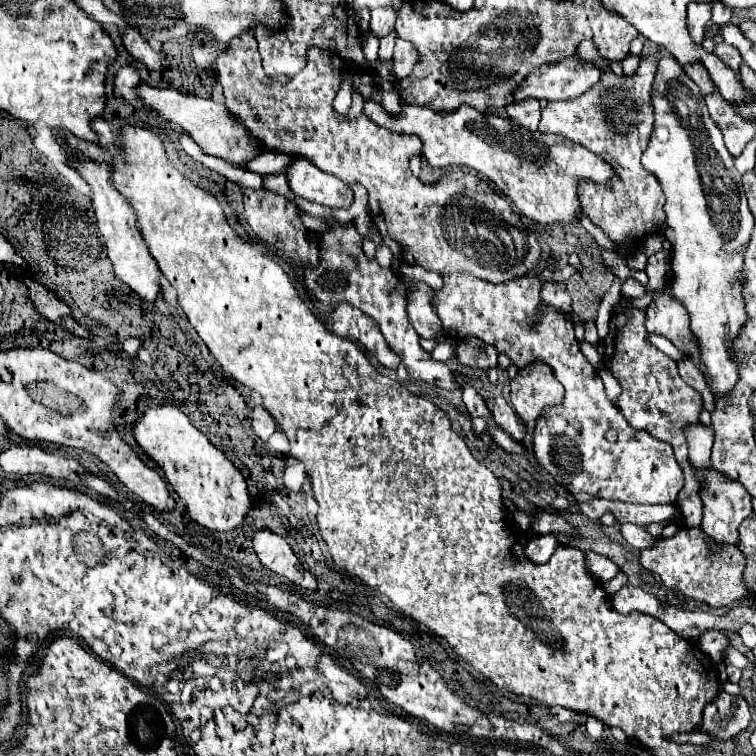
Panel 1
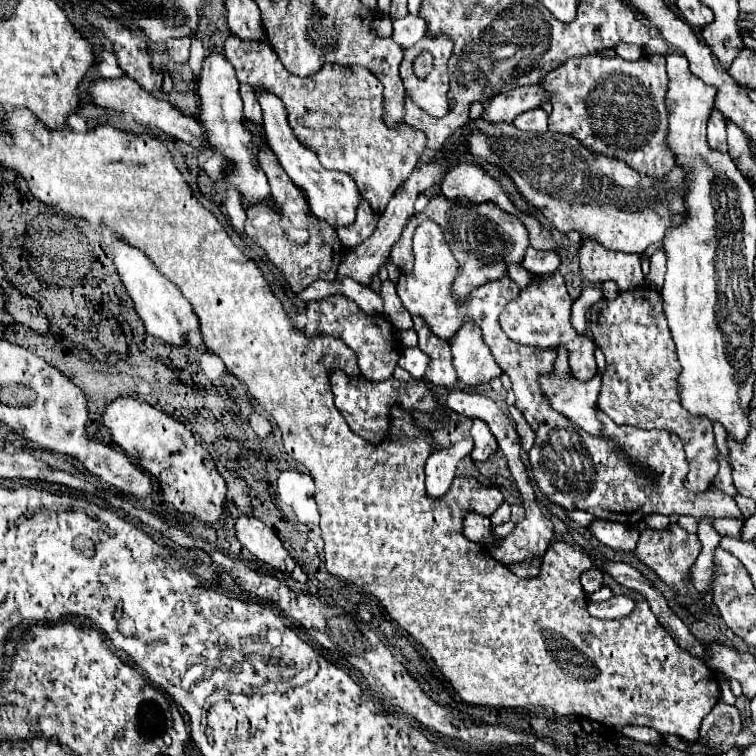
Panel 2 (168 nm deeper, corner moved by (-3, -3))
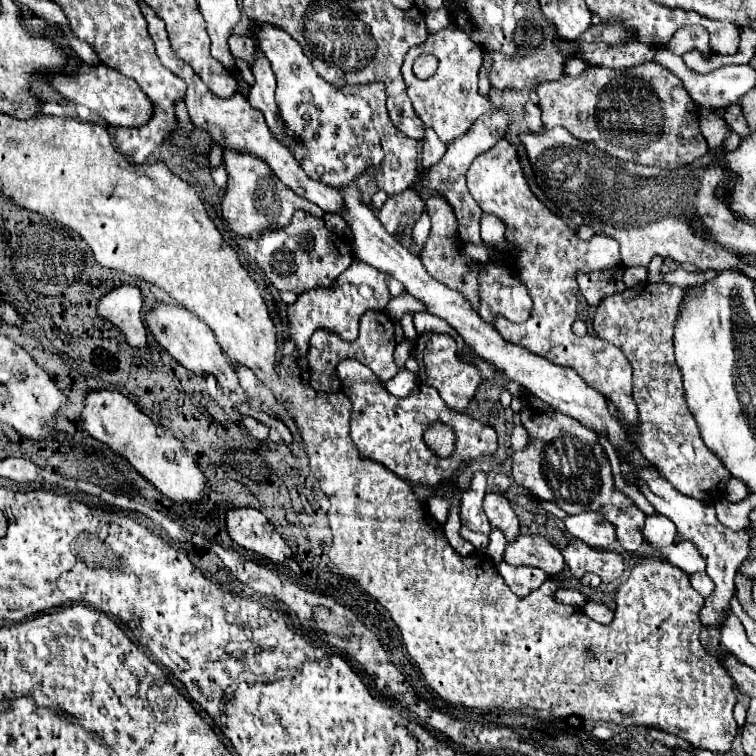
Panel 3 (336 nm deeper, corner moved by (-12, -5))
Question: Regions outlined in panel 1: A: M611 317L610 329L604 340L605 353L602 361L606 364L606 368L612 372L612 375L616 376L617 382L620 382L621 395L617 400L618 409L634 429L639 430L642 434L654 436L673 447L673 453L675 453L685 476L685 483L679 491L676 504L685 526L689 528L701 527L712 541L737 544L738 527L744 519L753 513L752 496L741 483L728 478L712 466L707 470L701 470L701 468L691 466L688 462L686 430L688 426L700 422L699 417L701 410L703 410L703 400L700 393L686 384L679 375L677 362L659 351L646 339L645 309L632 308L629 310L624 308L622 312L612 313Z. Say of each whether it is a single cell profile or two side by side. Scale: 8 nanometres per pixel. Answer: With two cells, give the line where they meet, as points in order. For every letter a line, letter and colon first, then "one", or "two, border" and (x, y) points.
A: two, border (692, 466), (692, 473), (698, 486), (696, 493), (702, 505), (701, 526)

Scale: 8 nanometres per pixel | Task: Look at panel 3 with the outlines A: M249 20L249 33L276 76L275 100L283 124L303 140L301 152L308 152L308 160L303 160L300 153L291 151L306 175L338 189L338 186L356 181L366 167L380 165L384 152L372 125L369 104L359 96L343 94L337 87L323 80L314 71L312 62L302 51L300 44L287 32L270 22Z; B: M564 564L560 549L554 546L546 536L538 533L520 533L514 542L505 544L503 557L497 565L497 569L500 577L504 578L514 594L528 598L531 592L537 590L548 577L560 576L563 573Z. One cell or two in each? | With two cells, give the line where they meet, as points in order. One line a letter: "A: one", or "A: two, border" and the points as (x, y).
A: one
B: two, border (501, 560), (513, 566), (533, 565), (539, 567), (548, 576)

